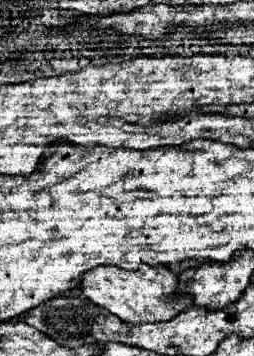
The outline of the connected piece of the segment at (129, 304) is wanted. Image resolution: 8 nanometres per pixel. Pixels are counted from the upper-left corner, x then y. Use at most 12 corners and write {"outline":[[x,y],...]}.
{"outline":[[97,266],[79,290],[129,324],[171,320],[177,276],[167,266],[135,272]]}

